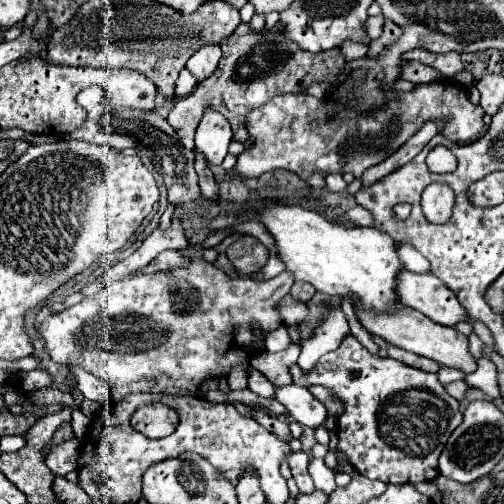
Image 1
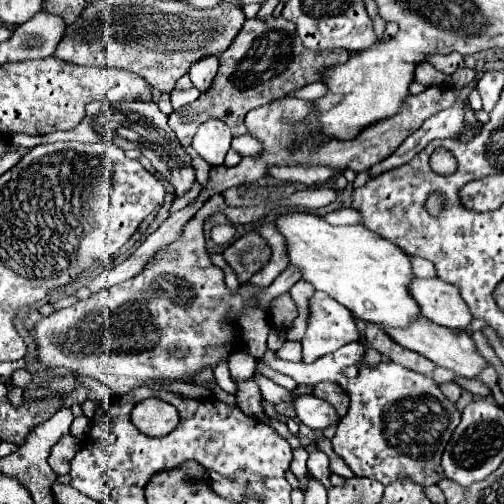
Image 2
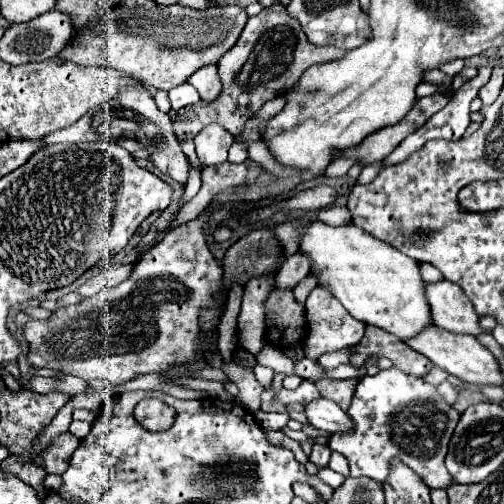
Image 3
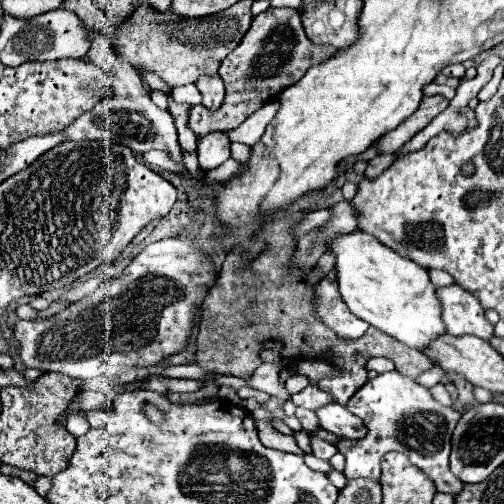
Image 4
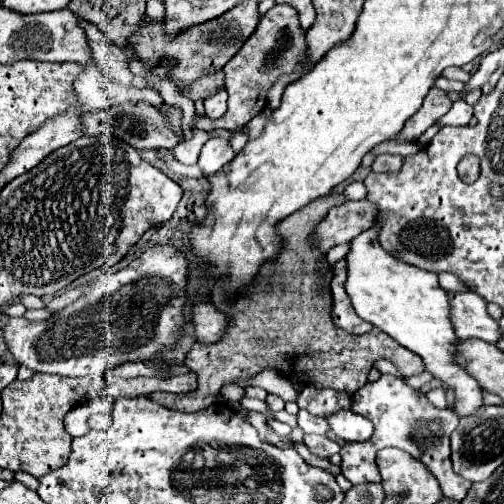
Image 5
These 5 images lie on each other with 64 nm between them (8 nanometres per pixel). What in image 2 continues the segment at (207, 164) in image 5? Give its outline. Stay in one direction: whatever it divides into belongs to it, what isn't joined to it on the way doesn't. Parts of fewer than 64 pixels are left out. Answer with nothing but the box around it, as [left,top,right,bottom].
[192,120,232,166]

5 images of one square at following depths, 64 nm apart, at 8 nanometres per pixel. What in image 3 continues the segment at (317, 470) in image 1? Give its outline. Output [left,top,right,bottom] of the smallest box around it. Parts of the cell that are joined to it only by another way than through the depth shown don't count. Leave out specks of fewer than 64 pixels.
[310,444,332,468]

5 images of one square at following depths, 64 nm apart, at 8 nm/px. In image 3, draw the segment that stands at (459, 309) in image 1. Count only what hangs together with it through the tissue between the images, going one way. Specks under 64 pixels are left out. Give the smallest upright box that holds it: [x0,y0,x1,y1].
[426,282,484,334]

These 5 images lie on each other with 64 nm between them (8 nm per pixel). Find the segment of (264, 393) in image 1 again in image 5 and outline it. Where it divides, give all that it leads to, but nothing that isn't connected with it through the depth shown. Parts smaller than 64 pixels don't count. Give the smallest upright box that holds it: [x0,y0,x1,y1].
[298,386,352,416]

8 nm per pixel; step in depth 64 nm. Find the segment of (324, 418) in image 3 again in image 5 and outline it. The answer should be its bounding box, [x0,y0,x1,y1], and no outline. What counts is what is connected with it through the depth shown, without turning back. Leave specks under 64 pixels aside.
[326,410,372,442]

